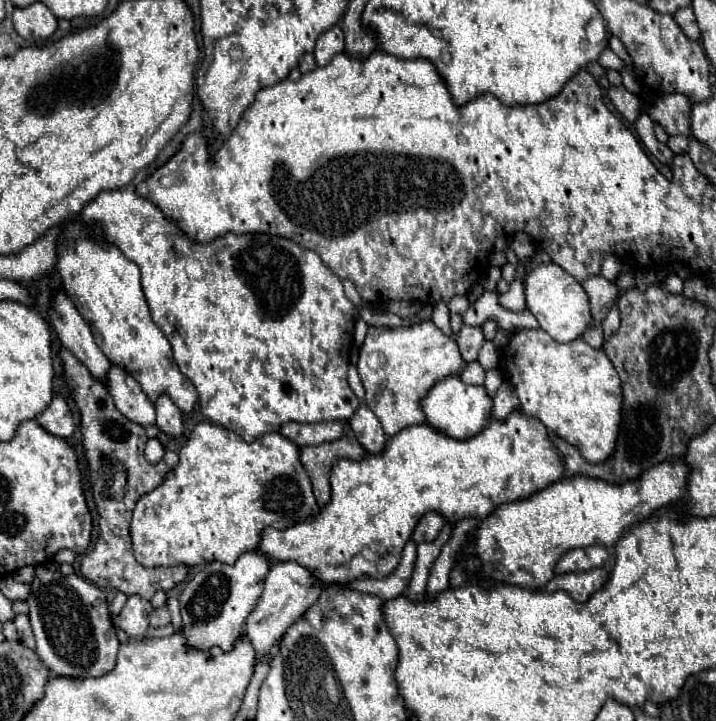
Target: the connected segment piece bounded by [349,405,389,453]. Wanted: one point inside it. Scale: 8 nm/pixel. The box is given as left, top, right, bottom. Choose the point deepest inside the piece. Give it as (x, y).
(367, 429)

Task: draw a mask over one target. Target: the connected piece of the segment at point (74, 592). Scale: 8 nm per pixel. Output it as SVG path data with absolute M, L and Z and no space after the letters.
M37 567L27 603L37 655L53 675L99 677L115 667L121 643L115 633L107 597L95 583L79 575L61 575L59 571Z

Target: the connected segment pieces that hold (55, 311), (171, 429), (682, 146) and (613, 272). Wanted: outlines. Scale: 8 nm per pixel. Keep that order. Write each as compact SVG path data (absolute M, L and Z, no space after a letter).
M65 293L55 295L55 303L49 317L65 349L71 351L89 369L89 373L95 379L99 379L101 383L107 383L111 361L95 345L89 325L85 323L85 319L79 315L79 311L75 309L75 305Z
M161 395L157 401L155 401L155 411L157 411L157 427L167 433L169 437L181 437L185 427L183 427L183 415L181 411L177 409L177 405L167 397L167 395Z
M675 135L675 137L669 137L669 141L667 141L667 145L671 147L671 151L675 155L685 153L687 151L687 143L689 143L689 139L685 135Z
M607 255L605 261L603 261L603 265L601 265L601 275L605 279L609 279L609 281L615 281L617 275L619 275L619 271L621 271L619 259L615 255Z

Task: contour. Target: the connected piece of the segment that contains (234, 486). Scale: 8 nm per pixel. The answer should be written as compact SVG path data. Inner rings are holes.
M207 421L195 425L185 447L179 451L179 465L165 477L163 485L137 501L131 519L133 551L135 559L145 567L195 567L211 561L233 565L241 553L257 549L265 527L287 529L307 519L315 519L319 511L321 507L313 495L311 479L299 459L299 447L289 437L267 433L253 443L247 443L237 433Z

